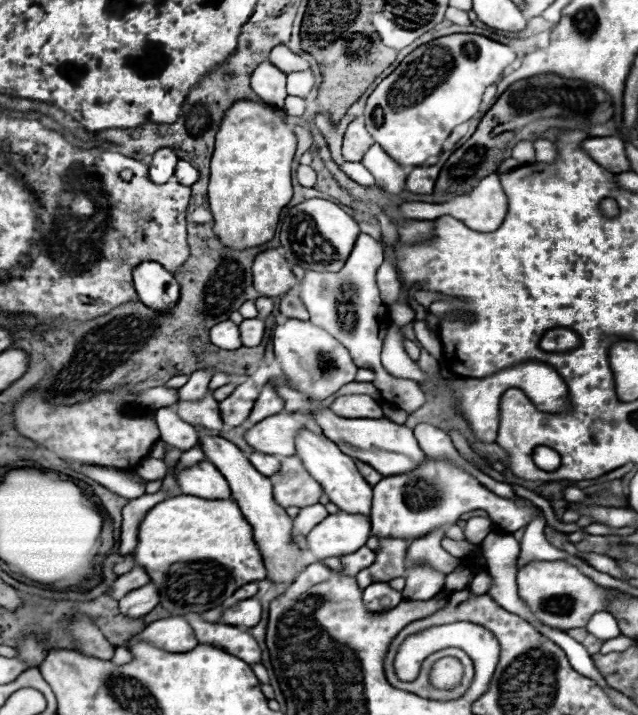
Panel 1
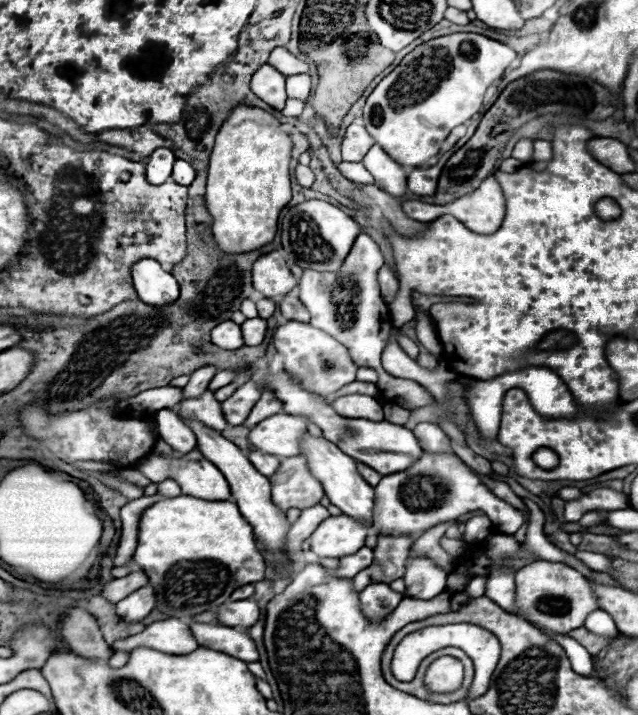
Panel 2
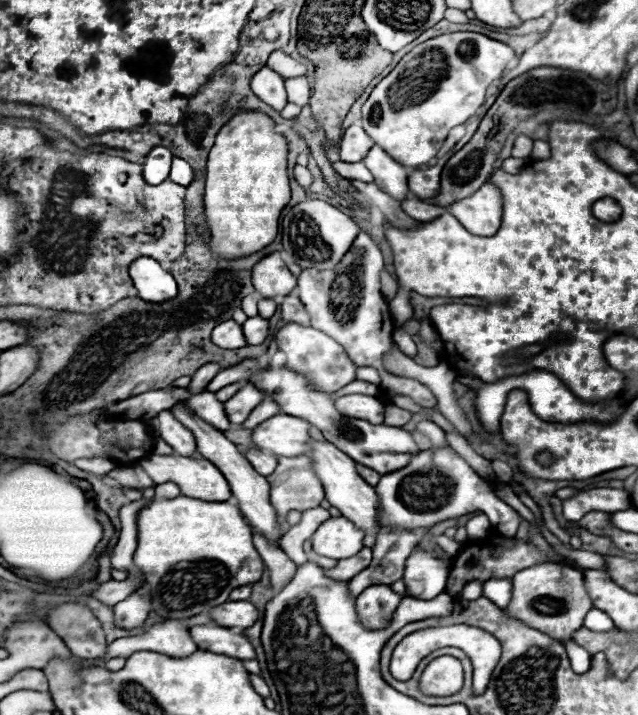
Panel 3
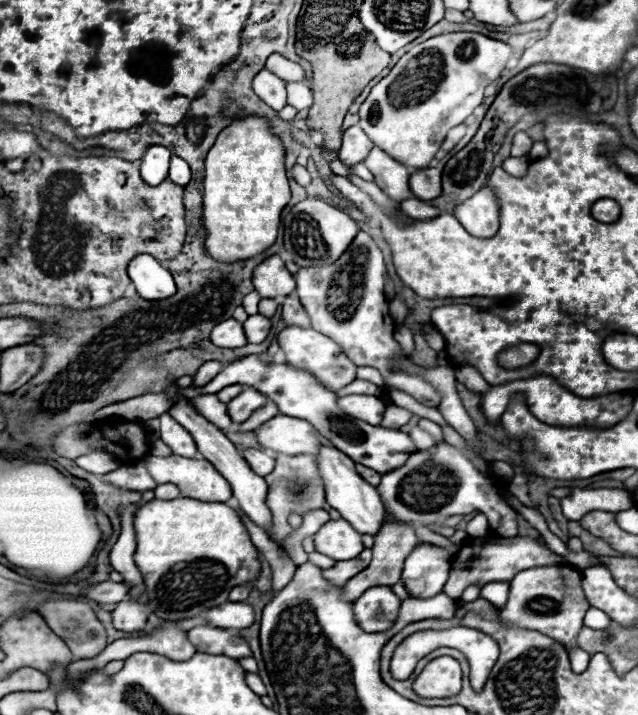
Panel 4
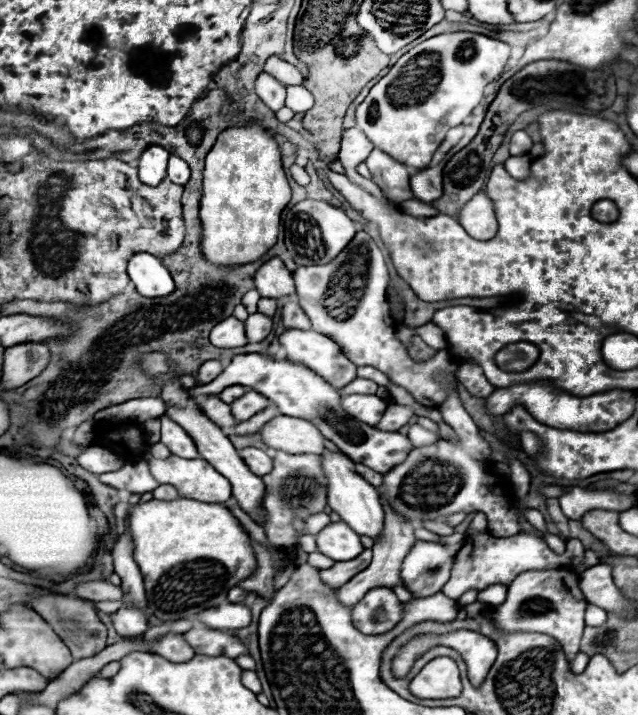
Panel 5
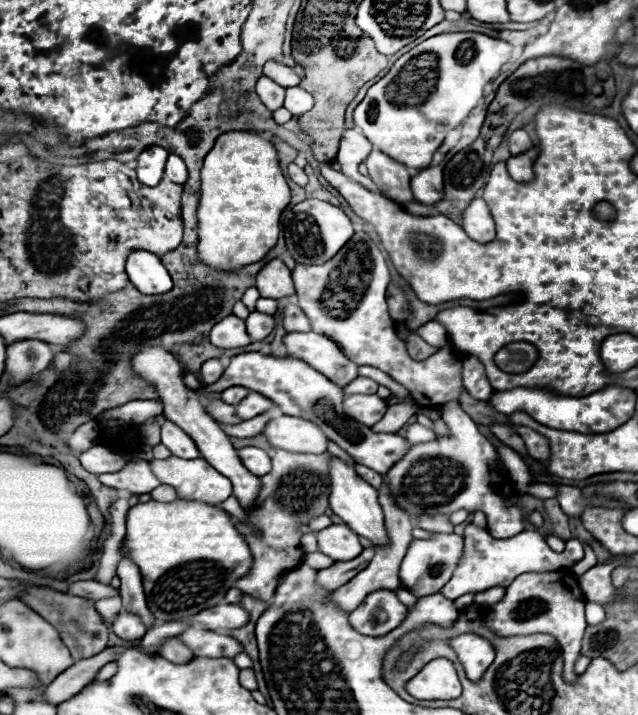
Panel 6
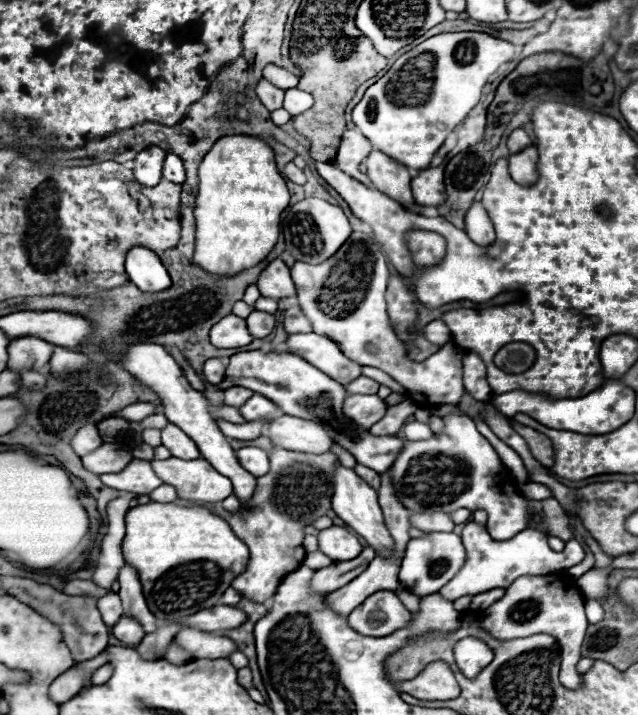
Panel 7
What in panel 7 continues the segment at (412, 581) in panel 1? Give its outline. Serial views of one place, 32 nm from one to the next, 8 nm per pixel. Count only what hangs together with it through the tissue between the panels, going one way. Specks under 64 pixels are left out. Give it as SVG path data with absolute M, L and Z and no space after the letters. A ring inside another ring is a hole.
M430 532L424 538L412 538L406 548L406 556L402 558L400 568L400 584L416 596L426 596L438 592L444 584L450 582L454 572L464 564L466 552L462 546L462 538L454 532Z

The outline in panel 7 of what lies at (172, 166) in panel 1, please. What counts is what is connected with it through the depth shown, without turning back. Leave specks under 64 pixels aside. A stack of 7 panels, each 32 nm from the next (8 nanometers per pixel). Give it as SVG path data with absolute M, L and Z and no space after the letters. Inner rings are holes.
M148 146L136 156L134 176L142 186L156 186L162 178L162 166L166 160L166 150L158 146Z

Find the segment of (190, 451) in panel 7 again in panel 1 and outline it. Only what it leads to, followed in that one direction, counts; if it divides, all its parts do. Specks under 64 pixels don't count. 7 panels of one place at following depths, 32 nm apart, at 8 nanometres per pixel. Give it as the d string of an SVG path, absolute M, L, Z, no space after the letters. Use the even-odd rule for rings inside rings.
M170 406L158 408L156 422L160 428L160 440L170 444L172 448L180 448L186 452L198 444L198 432L194 430L194 426L182 422L174 408Z

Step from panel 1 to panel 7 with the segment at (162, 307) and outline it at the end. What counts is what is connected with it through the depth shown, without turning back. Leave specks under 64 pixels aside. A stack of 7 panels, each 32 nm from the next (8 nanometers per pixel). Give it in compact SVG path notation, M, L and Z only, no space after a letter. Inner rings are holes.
M134 246L128 250L126 274L142 292L162 292L172 284L160 258L148 248Z

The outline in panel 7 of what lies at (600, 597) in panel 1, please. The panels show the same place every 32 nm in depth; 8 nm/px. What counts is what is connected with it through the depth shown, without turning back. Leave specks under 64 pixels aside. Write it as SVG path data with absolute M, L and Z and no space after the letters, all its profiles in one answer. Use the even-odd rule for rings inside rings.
M566 572L540 574L540 576L520 576L506 588L506 594L480 614L480 626L486 628L498 640L522 638L532 634L550 634L558 640L562 648L560 682L566 688L578 688L582 676L576 672L580 660L580 646L588 620L584 614L584 596L576 586L576 578Z

